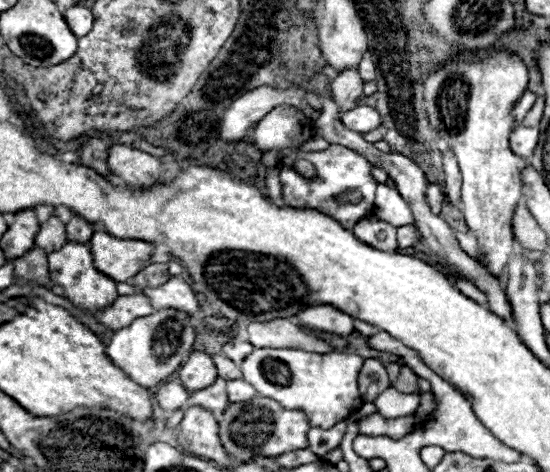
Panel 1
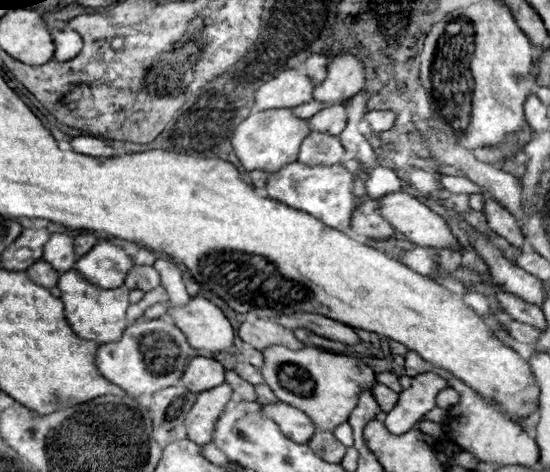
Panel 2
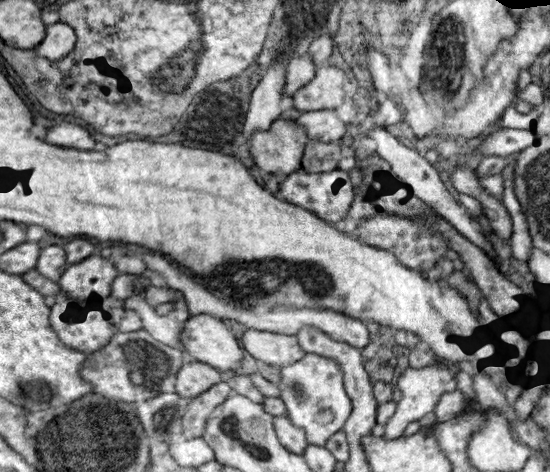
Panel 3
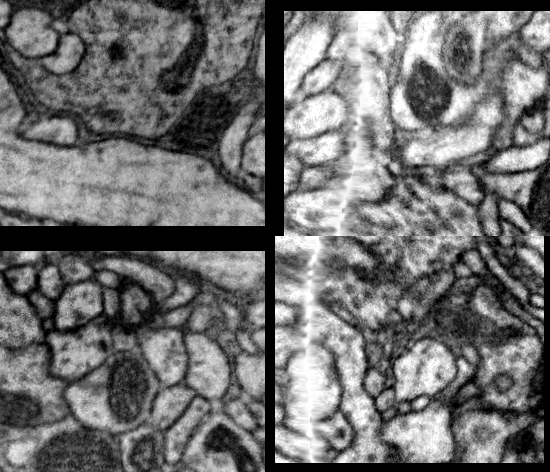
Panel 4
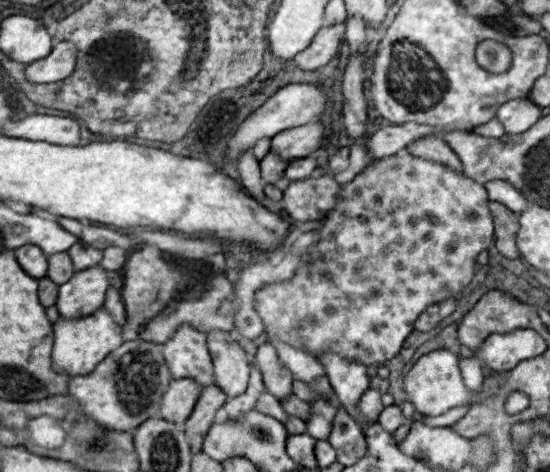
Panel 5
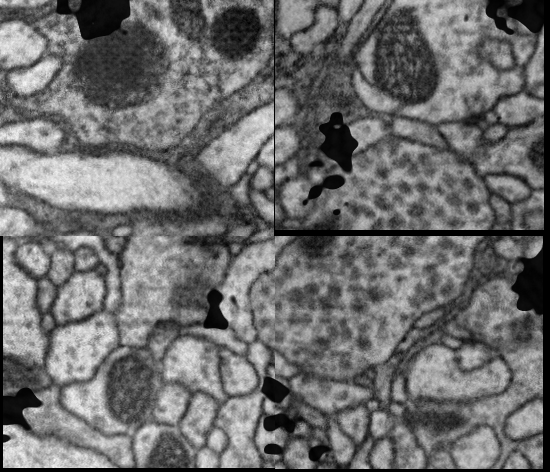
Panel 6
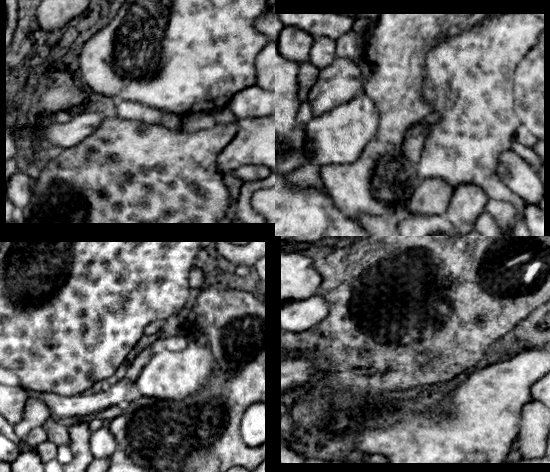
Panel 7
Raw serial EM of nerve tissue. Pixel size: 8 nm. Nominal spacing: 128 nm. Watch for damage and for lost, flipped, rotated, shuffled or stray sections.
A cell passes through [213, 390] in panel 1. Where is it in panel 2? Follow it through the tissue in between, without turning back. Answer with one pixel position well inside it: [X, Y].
[244, 390]

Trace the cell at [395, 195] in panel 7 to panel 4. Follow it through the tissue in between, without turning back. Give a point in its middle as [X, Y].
[120, 394]

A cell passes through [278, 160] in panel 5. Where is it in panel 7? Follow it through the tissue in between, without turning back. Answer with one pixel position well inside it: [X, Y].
[537, 419]

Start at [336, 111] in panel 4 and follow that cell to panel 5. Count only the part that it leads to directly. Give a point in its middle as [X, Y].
[294, 105]

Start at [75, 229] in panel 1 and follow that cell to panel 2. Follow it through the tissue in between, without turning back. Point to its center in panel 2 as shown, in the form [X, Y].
[84, 242]

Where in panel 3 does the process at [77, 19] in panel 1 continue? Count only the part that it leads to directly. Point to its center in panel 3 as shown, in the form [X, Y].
[60, 40]

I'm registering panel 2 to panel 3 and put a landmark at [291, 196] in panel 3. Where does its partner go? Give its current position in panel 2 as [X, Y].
[279, 197]

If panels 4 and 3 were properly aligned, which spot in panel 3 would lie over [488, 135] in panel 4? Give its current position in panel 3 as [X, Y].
[476, 122]

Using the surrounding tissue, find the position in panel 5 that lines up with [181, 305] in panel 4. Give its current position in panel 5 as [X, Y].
[194, 287]

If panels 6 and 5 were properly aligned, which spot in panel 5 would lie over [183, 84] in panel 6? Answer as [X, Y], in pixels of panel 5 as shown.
[185, 85]

